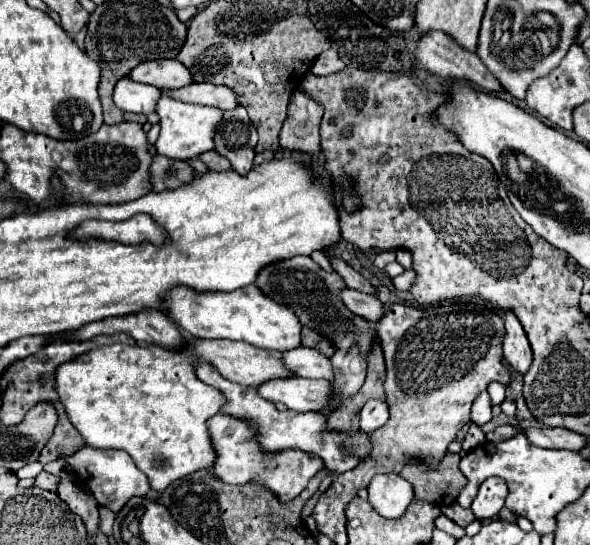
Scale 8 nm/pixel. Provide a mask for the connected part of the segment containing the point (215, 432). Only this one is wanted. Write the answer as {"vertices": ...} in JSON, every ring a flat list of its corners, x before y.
{"vertices":[[219,413,213,415,207,421,207,429,211,435,213,449,217,453,217,459,213,463,213,475,219,481,225,481,229,485,259,481,261,485,275,491,279,501,283,501,283,503,297,497,305,489,309,479,323,467,323,461,319,457,309,455,305,451,297,451,297,449,287,449,287,451,279,451,279,453,265,453,257,445,253,429,249,429,249,425,245,425,243,421,239,421,235,417,229,417,229,415,219,415]]}

